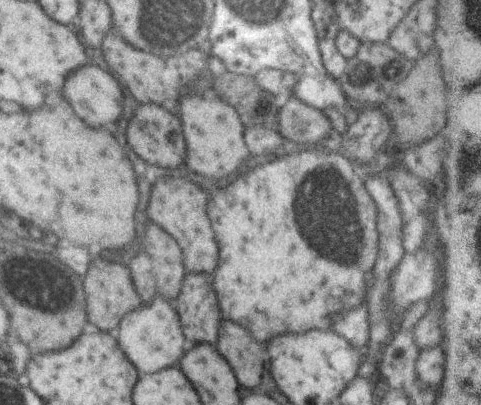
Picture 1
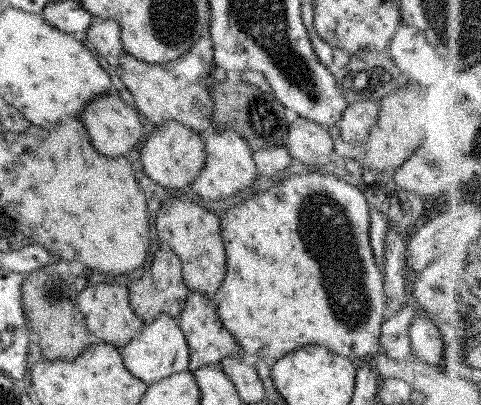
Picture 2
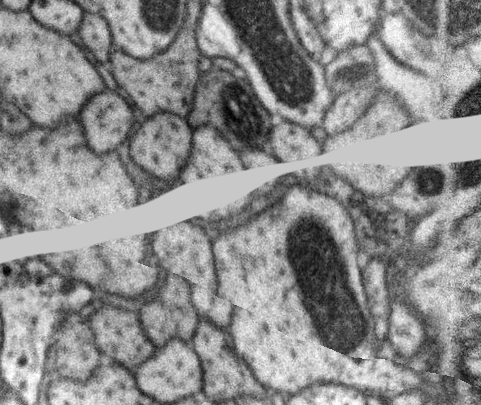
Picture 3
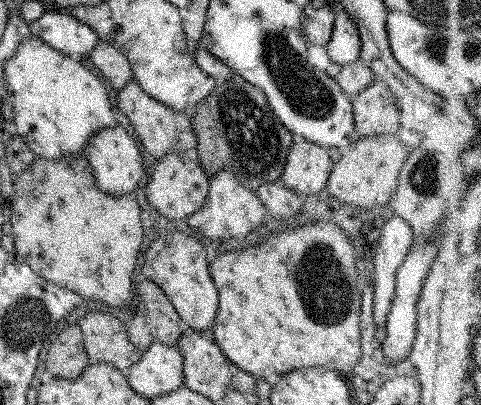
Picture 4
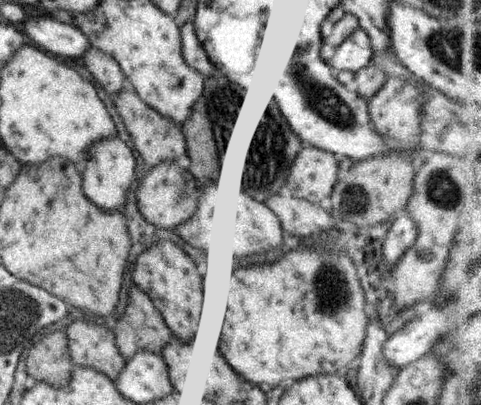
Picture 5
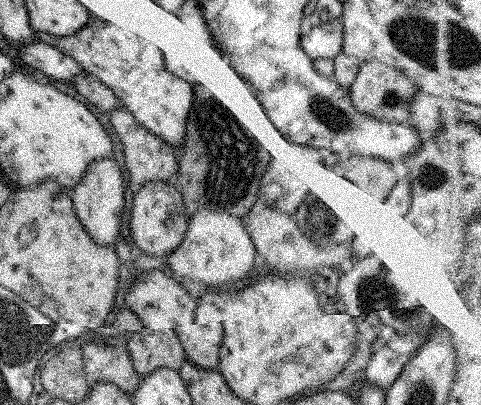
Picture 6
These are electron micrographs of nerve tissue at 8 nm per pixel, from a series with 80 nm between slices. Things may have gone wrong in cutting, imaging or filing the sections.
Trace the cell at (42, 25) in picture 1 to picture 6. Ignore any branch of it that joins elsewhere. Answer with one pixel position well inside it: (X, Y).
(41, 132)

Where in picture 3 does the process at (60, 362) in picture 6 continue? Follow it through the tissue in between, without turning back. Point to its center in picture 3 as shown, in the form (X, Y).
(77, 357)

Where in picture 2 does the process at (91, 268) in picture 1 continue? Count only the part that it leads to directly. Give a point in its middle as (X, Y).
(106, 310)

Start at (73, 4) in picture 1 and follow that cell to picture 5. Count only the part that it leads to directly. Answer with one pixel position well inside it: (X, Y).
(62, 41)

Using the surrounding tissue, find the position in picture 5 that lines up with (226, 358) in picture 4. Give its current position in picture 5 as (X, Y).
(235, 360)

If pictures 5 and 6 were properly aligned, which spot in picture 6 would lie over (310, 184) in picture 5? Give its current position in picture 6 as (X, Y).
(282, 188)

